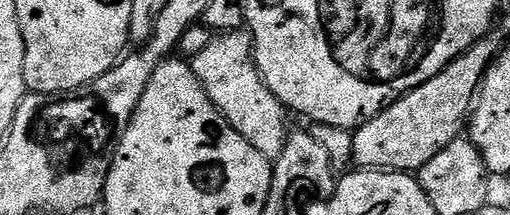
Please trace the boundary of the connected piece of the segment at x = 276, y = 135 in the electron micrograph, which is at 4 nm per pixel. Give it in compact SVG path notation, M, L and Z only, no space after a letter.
M226 31L216 38L210 39L209 45L198 56L192 57L191 67L199 78L203 90L211 98L211 102L221 113L223 118L255 150L263 155L275 158L287 143L287 131L285 132L285 115L287 110L271 94L271 90L265 85L265 79L258 72L253 59L251 40L244 31Z

